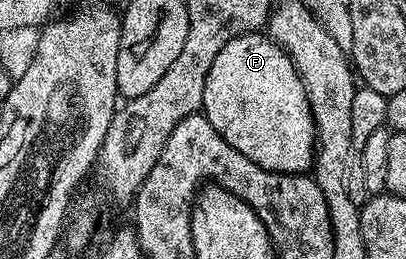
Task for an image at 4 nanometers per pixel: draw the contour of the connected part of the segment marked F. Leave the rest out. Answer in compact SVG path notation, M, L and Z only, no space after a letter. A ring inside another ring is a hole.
M265 33L236 36L236 40L228 40L228 44L220 48L212 68L208 68L208 80L204 80L201 113L225 142L232 144L236 152L244 152L244 156L248 156L252 164L260 164L260 168L281 174L305 174L313 167L316 135L306 89L286 51Z

